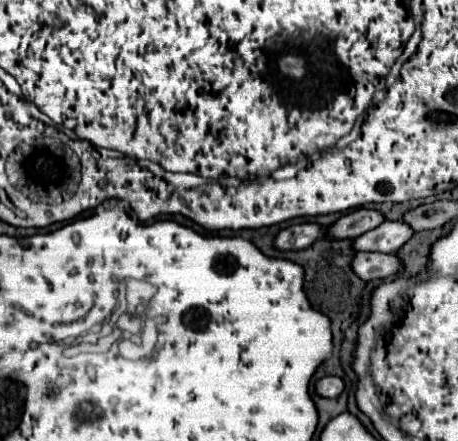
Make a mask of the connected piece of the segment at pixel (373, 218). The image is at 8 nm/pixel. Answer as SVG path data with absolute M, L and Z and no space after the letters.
M359 208L341 216L333 226L329 226L325 238L357 238L373 230L381 222L385 222L383 212L371 208Z

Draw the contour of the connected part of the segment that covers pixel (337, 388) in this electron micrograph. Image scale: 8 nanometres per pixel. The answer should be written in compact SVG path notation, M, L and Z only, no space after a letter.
M327 376L327 378L321 378L315 384L315 388L317 388L317 394L321 394L321 396L337 398L345 390L345 382L339 376Z

